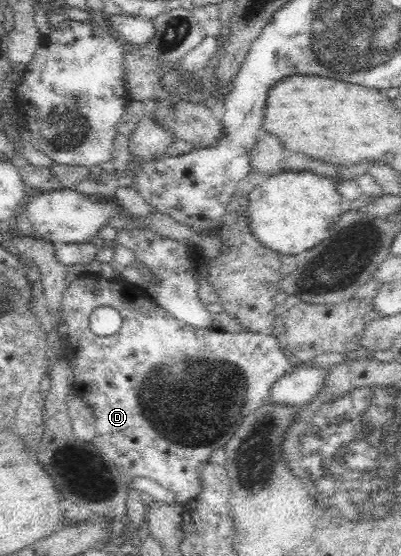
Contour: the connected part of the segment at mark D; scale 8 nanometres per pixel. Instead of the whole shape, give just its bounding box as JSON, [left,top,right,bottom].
[61,274,293,505]

